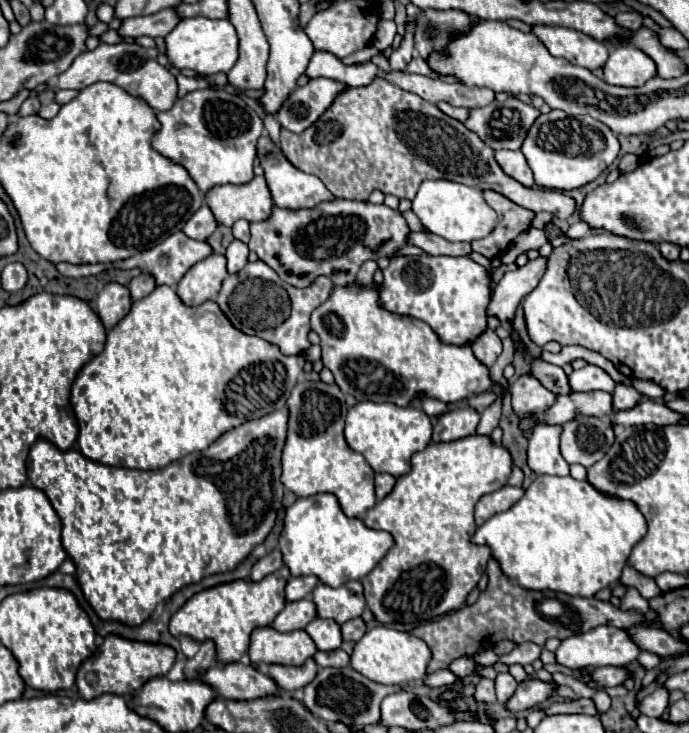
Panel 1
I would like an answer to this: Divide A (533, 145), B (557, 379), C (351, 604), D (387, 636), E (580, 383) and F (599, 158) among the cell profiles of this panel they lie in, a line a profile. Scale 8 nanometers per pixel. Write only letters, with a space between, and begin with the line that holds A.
A F
B
C
D
E

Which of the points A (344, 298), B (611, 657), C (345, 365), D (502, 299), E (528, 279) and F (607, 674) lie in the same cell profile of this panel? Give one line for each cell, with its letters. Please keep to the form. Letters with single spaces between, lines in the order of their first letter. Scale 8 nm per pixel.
A C
B
D E
F

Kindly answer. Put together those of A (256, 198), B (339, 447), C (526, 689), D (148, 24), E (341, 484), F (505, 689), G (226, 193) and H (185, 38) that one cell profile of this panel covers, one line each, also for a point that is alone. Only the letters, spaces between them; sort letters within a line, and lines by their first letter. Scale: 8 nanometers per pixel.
A G
B E
C
D
F
H

